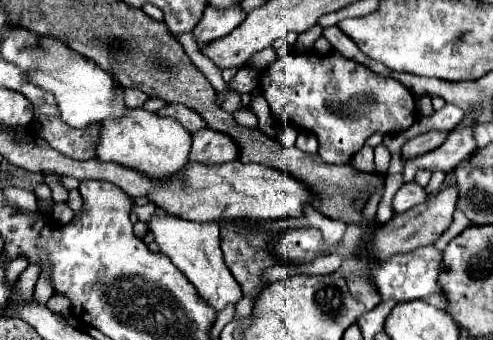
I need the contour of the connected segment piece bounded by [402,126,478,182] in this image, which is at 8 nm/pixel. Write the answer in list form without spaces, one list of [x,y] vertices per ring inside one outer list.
[[[472,126],[468,128],[456,128],[448,134],[446,142],[440,144],[436,150],[422,154],[412,160],[404,160],[404,182],[414,182],[414,176],[418,170],[442,170],[452,172],[456,164],[464,158],[470,158],[470,154],[476,150],[476,140],[472,138]]]

